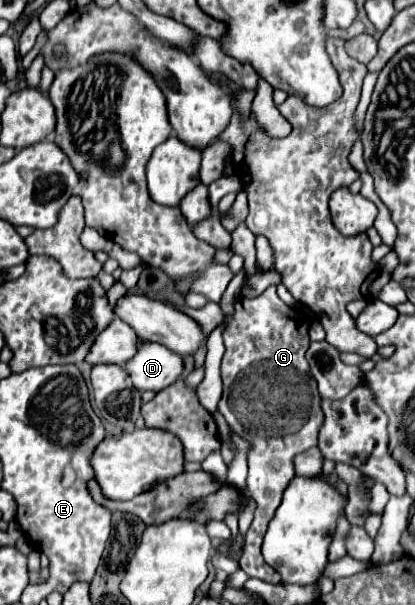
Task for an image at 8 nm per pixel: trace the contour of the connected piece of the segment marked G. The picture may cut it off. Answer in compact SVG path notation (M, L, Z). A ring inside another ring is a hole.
M270 285L258 297L238 299L224 329L224 393L218 411L240 437L252 443L248 453L246 491L256 501L254 521L246 535L240 569L274 585L282 583L280 573L264 561L260 545L274 511L282 501L282 493L294 477L294 455L304 453L318 443L318 427L322 425L320 395L304 357L310 345L308 325L310 323L304 315L280 301L276 285Z

